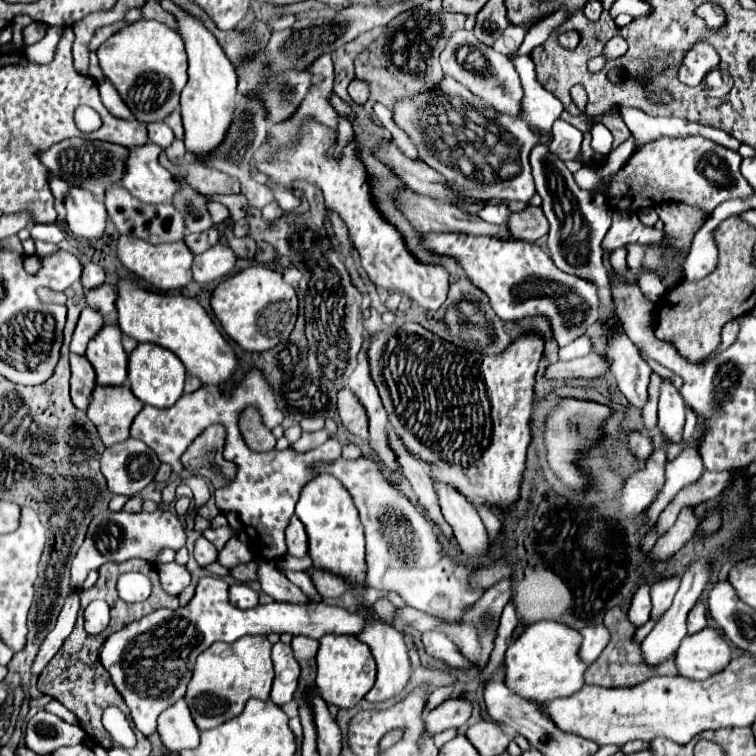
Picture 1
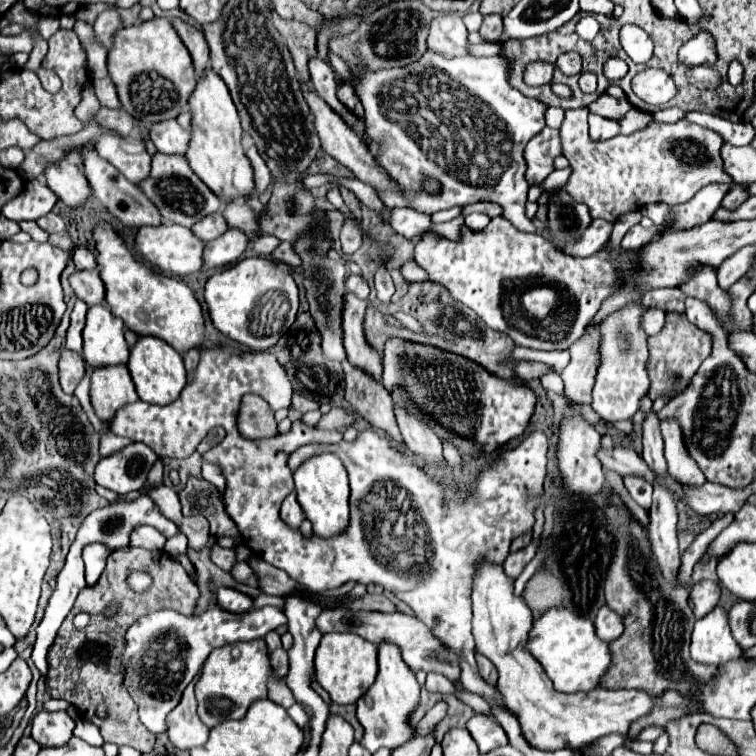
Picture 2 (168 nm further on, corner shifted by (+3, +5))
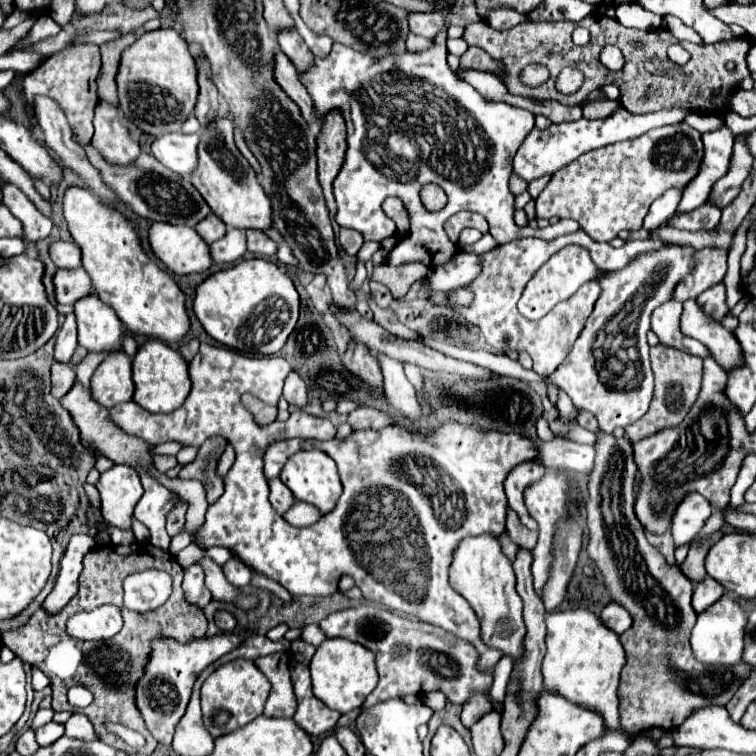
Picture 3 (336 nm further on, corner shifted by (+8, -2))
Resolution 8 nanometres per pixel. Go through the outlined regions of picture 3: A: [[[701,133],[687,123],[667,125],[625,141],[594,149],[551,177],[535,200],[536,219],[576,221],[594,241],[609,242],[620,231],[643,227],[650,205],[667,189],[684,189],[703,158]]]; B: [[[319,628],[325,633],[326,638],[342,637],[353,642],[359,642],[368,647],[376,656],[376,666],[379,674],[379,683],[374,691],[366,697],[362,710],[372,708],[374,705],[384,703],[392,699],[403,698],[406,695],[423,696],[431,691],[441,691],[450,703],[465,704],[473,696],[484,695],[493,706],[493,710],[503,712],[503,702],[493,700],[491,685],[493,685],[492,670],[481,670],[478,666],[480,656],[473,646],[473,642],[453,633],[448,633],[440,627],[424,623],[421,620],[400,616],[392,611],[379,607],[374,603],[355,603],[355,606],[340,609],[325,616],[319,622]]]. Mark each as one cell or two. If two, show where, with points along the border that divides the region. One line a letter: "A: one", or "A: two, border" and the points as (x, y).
A: one
B: one

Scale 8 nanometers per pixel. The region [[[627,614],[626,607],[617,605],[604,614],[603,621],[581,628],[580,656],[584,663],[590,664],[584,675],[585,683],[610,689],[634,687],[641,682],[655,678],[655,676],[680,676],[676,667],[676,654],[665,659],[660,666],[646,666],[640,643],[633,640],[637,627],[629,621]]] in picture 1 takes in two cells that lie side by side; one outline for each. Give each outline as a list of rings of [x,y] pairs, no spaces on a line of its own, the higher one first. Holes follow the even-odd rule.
[[[617,605],[609,609],[603,616],[604,625],[610,631],[611,640],[597,660],[590,663],[584,680],[587,685],[596,687],[621,688],[621,687],[634,687],[641,682],[645,682],[655,676],[680,676],[679,670],[676,667],[676,654],[672,657],[665,659],[665,662],[660,663],[660,666],[646,666],[643,661],[642,649],[640,643],[636,643],[633,639],[635,637],[635,624],[629,621],[627,617],[626,607]]]
[[[599,621],[593,626],[581,628],[580,632],[582,635],[581,659],[584,660],[584,663],[593,663],[611,640],[610,631],[603,621]]]

